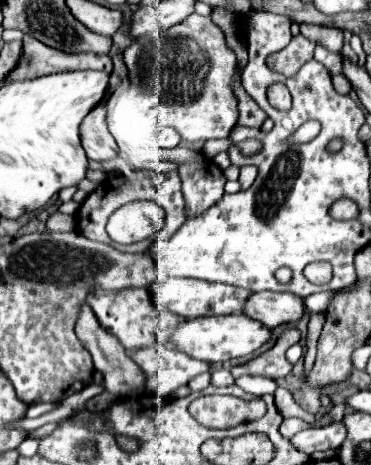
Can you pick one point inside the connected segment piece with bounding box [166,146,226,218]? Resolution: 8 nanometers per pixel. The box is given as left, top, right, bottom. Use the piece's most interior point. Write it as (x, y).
(203, 182)

